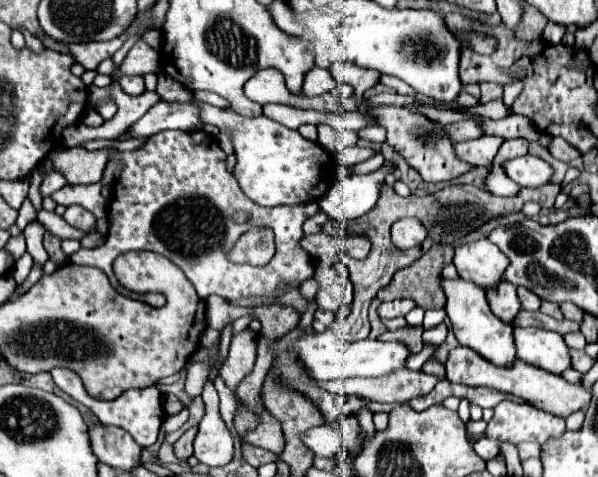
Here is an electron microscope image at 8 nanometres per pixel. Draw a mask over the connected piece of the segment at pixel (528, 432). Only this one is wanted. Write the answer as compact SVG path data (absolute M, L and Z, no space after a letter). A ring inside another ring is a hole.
M501 401L499 405L495 405L495 415L493 419L487 423L485 435L475 443L475 453L483 459L491 459L499 453L503 443L525 443L525 441L537 441L537 443L547 443L549 439L559 439L565 433L565 419L559 419L551 413L539 411L531 405L521 405L521 403L513 403L513 401Z

